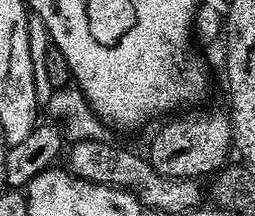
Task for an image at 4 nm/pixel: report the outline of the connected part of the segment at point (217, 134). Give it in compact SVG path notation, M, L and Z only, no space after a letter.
M192 112L185 120L172 120L157 130L146 159L158 174L174 180L208 178L225 167L224 159L233 148L232 121L225 113Z

